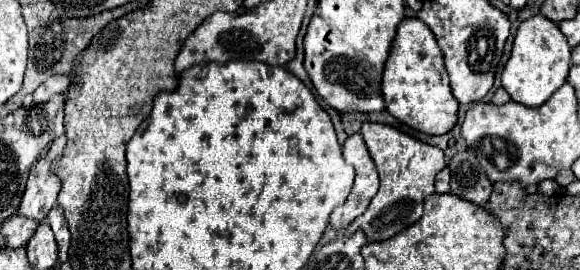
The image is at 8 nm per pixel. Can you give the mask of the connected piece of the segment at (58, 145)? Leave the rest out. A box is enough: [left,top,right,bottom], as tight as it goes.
[18,135,66,221]

